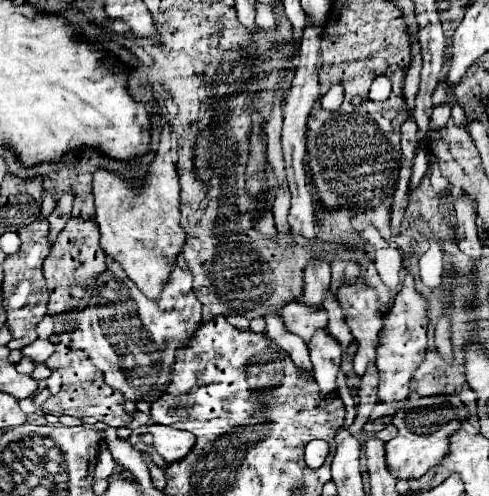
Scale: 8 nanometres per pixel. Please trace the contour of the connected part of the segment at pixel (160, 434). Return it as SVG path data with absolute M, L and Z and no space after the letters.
M150 425L146 427L148 433L154 435L154 449L164 457L166 463L180 461L188 455L192 445L196 443L196 437L188 431L178 431L164 425Z

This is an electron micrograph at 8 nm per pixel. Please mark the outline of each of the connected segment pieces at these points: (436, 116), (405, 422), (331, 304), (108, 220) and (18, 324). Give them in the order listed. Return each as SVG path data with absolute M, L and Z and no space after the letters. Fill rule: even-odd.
M440 103L436 107L432 107L432 115L430 115L430 131L442 131L450 119L450 109L452 103Z
M462 403L458 405L436 405L420 409L400 409L392 415L392 423L398 427L398 435L386 443L386 465L396 479L422 477L430 467L438 465L448 455L448 435L462 427L468 411Z
M328 291L328 299L324 299L324 309L326 309L328 315L330 315L330 321L328 321L326 329L328 329L328 333L346 349L348 343L354 341L354 339L352 339L352 333L348 331L348 327L346 327L346 323L344 323L342 309L340 309L340 305L338 305L336 301L338 301L338 299Z
M160 115L162 131L160 131L160 149L156 151L152 163L148 165L148 175L140 187L132 187L122 175L96 169L92 181L94 205L96 205L96 223L100 227L100 245L116 259L126 275L138 285L138 289L150 299L158 299L162 285L166 283L172 263L184 245L184 231L178 225L180 209L178 209L178 173L174 165L174 155L170 147L170 125Z
M38 219L36 223L24 227L20 231L22 247L14 255L6 255L2 267L4 267L4 281L2 281L2 297L4 297L4 307L8 313L8 327L14 337L24 337L36 323L46 315L46 303L48 303L48 289L46 289L46 279L42 275L42 263L50 251L50 241L48 241L50 225L48 219Z

